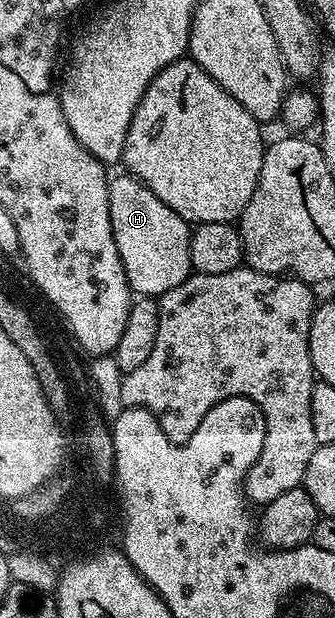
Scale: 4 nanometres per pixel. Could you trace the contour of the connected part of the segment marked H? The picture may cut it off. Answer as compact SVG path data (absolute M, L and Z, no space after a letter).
M129 173L113 176L108 189L108 217L112 217L112 237L116 237L116 249L120 251L120 261L124 265L126 280L131 292L138 297L161 297L168 289L176 289L192 273L190 266L191 224L168 209L148 185L135 179Z

